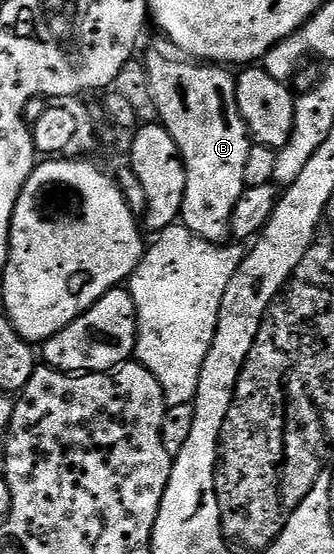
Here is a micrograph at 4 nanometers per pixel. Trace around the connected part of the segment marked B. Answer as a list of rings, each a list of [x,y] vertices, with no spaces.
[[[153,54],[143,62],[149,73],[150,94],[158,110],[160,125],[169,129],[185,162],[187,192],[183,196],[180,221],[195,236],[208,242],[225,244],[231,238],[229,225],[231,216],[235,212],[235,204],[239,204],[239,200],[247,194],[245,173],[251,149],[251,135],[239,112],[236,77],[221,64],[198,64],[193,60],[181,61],[185,62],[176,62],[173,58]]]

